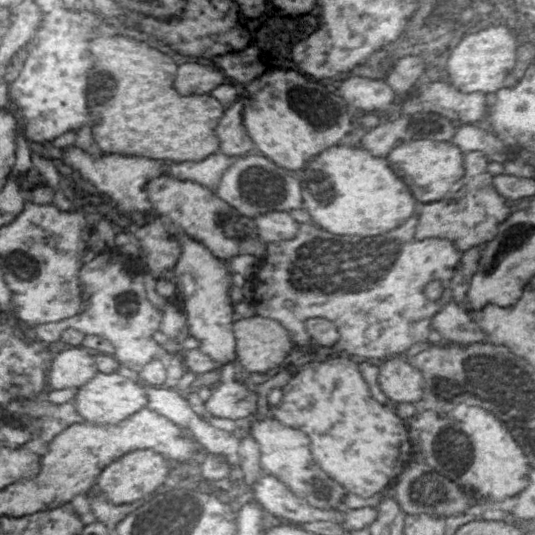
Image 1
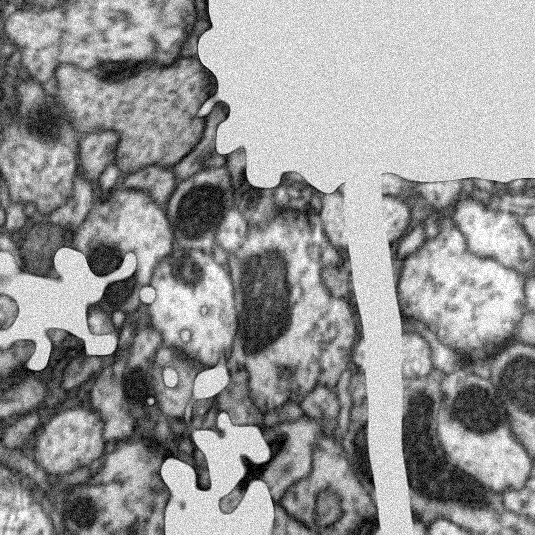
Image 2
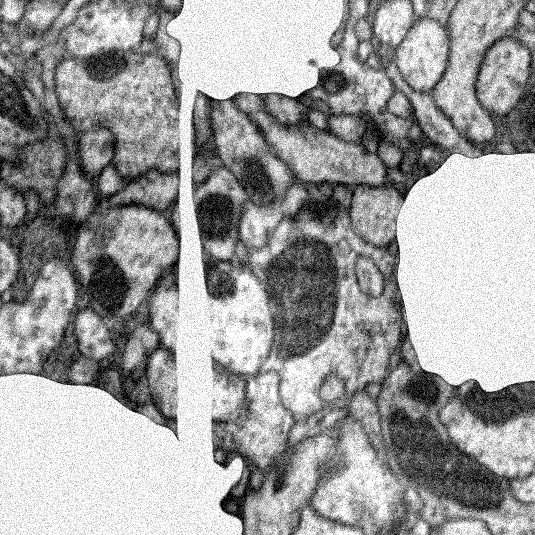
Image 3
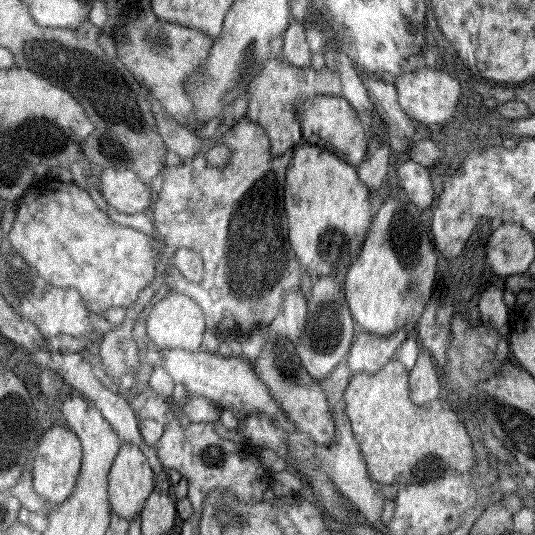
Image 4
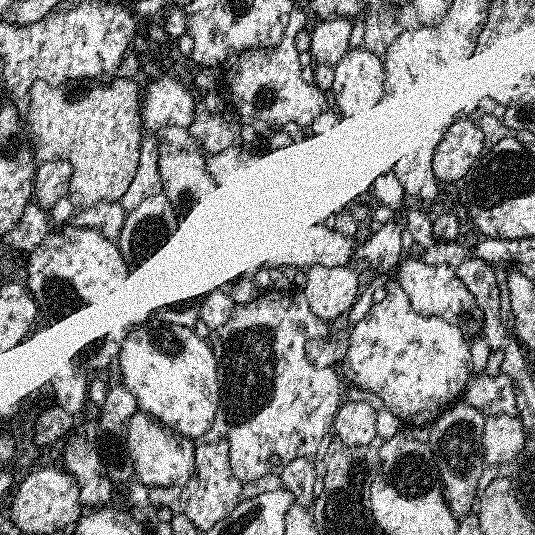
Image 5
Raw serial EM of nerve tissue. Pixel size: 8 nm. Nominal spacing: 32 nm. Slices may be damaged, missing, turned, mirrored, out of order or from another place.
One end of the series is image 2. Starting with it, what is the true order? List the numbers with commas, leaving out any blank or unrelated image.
2, 5, 1, 4, 3

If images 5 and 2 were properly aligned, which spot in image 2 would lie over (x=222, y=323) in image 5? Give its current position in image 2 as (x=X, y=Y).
(x=236, y=243)

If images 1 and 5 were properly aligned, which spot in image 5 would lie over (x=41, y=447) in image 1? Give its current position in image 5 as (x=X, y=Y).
(x=411, y=22)

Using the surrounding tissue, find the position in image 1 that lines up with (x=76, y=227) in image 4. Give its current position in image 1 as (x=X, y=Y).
(x=365, y=430)

